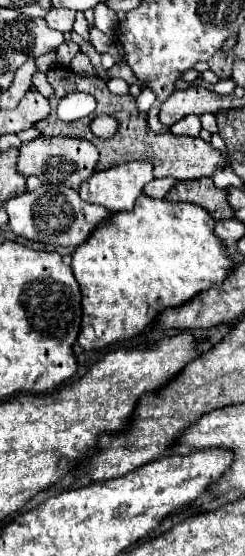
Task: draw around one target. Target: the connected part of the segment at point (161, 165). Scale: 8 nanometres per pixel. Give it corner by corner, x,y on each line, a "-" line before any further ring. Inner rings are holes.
53,66
49,72
47,72
47,78
55,90
55,94
49,98
51,102
51,112
45,120
37,122
35,128
41,132
41,136
61,136
61,134
69,134
69,136
79,136
79,138
87,138
95,144
95,148
99,150
99,162
95,166
97,172
101,170
107,170
111,166
117,166
121,162
129,162
129,160
149,160
153,164
153,174
155,178
165,178
165,176
173,176
175,180
197,180
197,178
203,178
203,176
211,176
213,170
221,164
225,164
225,156
215,150
209,142
201,140
201,138
191,138
191,136
173,136
173,134
153,134
149,128
147,128
147,114
145,112
139,112
137,110
137,102
131,94
127,96
113,96
109,90
107,90
107,84
103,78
97,78
97,76
77,76
75,72
71,72
71,68
67,66
-
71,90
85,90
87,94
95,96
97,98
97,110
109,110
109,116
117,118
119,122
119,128
115,132
115,136
103,140
103,138
97,138
89,124
93,118
83,118
83,120
77,120
75,124
71,124
73,128
67,130
67,124
61,122
55,114
55,108
57,108
57,102
59,98
63,98
65,94
69,94

